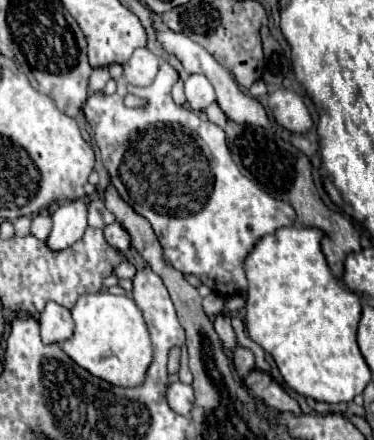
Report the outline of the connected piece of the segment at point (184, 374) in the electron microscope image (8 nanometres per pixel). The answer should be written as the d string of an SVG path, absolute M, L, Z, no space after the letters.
M185 346L181 348L181 368L179 368L179 380L181 380L183 384L191 384L191 380L193 380L193 376L191 376L191 372L189 372L189 366L187 366L187 348L185 348Z

